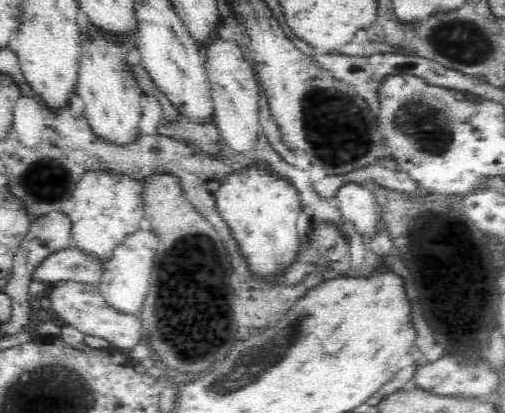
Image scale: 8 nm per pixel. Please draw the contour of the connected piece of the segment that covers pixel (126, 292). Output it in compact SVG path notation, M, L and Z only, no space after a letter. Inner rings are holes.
M142 226L133 235L125 237L114 249L113 257L104 261L104 270L99 281L100 292L113 309L139 317L143 301L148 295L153 261L161 238L162 236L157 236Z

